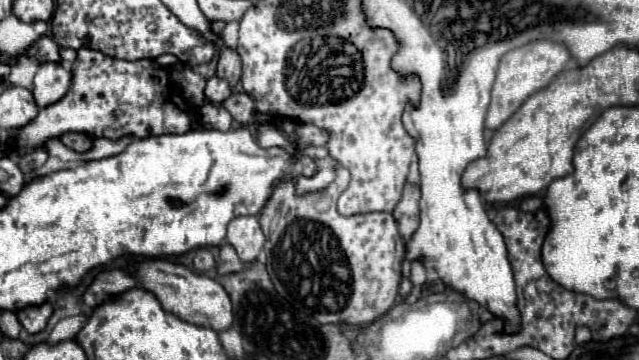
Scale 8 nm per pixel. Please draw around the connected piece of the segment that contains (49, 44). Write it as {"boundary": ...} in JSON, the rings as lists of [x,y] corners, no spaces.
{"boundary":[[[42,36],[36,42],[36,50],[28,50],[28,56],[38,54],[36,58],[42,60],[42,62],[60,62],[60,54],[58,52],[60,52],[58,44],[50,36]]]}

